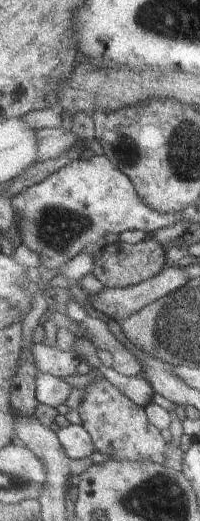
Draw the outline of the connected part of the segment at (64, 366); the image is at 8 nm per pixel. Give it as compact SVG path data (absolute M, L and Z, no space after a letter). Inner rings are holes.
M35 344L32 352L40 371L55 375L55 377L67 377L76 375L79 369L79 359L73 351L63 352L55 346Z

